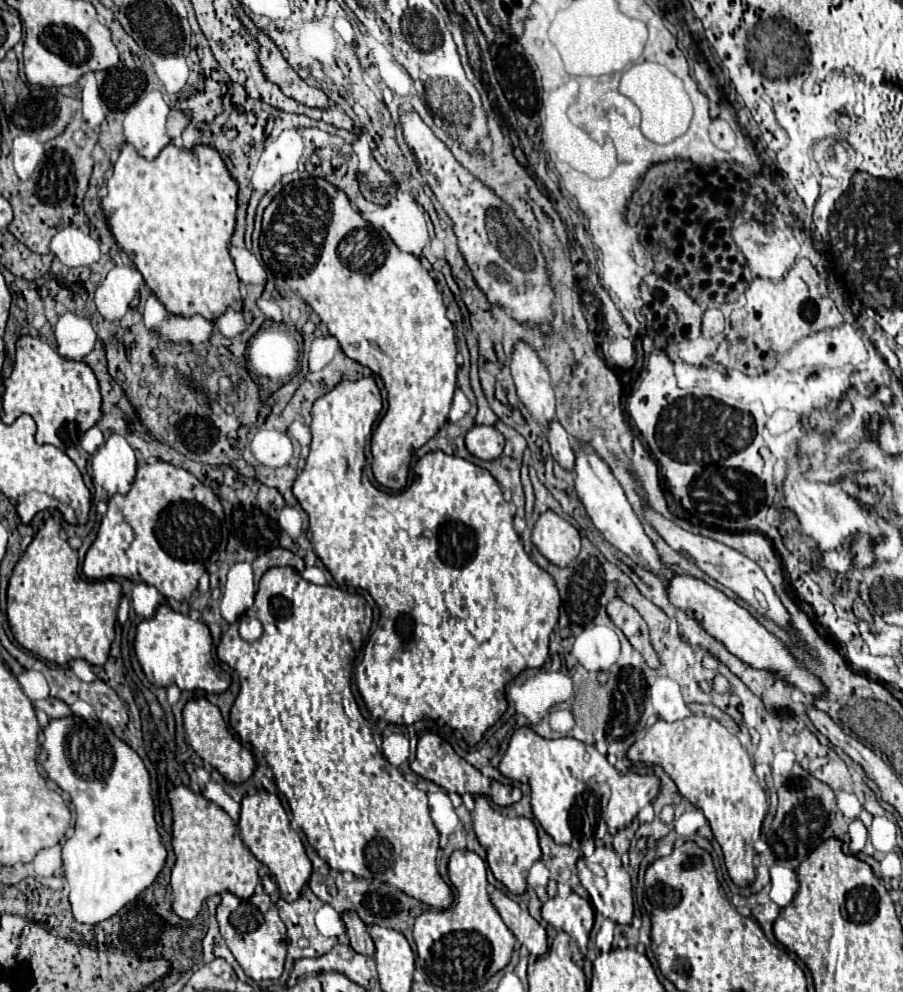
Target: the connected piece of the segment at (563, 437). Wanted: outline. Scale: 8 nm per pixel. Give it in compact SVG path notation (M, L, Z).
M552 419L546 427L546 437L548 437L548 443L550 443L550 449L552 449L552 457L564 467L564 469L572 469L574 465L574 451L572 451L572 445L570 445L570 439L568 439L568 433L564 431L564 427Z

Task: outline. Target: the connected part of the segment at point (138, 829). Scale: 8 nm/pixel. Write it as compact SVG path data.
M78 715L62 719L50 719L44 729L44 743L38 753L38 763L44 767L48 777L72 797L76 807L74 835L62 845L64 877L70 889L70 905L74 919L86 925L96 925L116 915L128 901L136 899L164 867L166 849L160 841L158 823L154 819L154 801L150 793L150 775L138 759L138 753L114 735L106 723L86 721Z

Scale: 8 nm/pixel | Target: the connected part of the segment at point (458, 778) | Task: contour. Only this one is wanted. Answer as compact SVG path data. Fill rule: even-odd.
M426 733L418 739L418 751L416 751L416 759L410 763L412 771L418 773L420 777L436 783L438 787L446 789L446 791L454 791L458 795L464 793L472 793L472 795L488 795L490 791L490 779L484 777L478 769L474 769L468 761L464 761L462 757L458 757L452 749L452 745L448 741L444 741L442 737L434 735L434 733Z

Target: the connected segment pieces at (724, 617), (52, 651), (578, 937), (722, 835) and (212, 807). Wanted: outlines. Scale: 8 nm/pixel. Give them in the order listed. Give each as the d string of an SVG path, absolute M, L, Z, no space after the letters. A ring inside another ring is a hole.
M674 571L674 575L666 583L666 593L670 595L670 603L674 603L682 611L686 611L686 615L696 619L700 623L700 627L704 627L712 637L716 637L720 643L724 643L726 649L730 653L734 653L738 659L742 659L744 663L758 667L758 669L764 667L764 669L776 671L778 677L782 677L788 685L800 689L804 695L816 697L816 695L824 693L824 685L820 683L818 677L814 677L798 661L794 661L794 657L784 649L784 645L772 633L768 633L746 609L742 609L738 603L728 599L716 587L712 587L706 581L692 577L688 573Z
M53 518L48 519L10 577L8 623L22 647L52 663L86 659L90 665L104 665L114 639L122 591L113 579L84 581L78 575L78 565L78 553L68 545L67 534Z
M576 893L568 897L552 897L542 905L542 919L550 923L556 931L566 931L578 945L582 959L586 955L586 945L590 929L594 925L595 912L592 905Z
M690 715L674 723L656 721L646 735L628 749L628 759L660 765L672 777L680 795L702 809L708 819L714 839L722 847L730 879L738 887L752 885L756 879L754 843L761 835L768 795L758 785L754 763L742 743L716 719Z
M176 787L170 791L170 805L174 813L172 847L176 863L172 867L170 887L174 893L172 911L182 919L194 919L204 899L220 893L234 893L240 899L250 899L258 883L260 861L244 845L236 823L216 803L202 793L194 793L188 787Z

